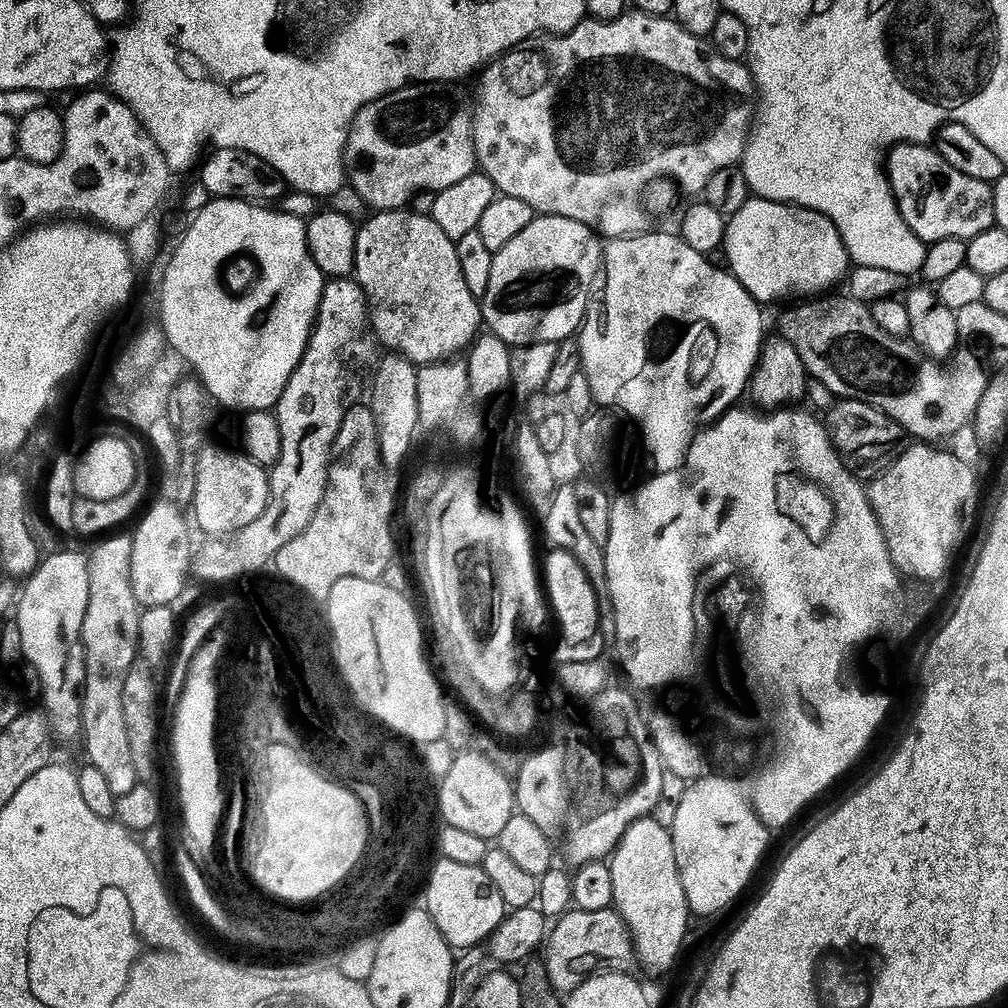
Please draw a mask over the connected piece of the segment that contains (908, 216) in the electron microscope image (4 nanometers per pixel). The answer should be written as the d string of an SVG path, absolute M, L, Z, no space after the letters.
M893 144L886 152L886 175L892 197L896 199L898 210L910 226L910 230L925 245L932 246L939 240L972 240L982 230L993 227L994 202L992 201L992 184L982 182L978 178L970 178L970 174L962 174L962 170L954 170L946 158L928 144Z

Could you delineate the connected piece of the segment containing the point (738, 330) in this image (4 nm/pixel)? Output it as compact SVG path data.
M649 230L638 232L634 236L613 236L602 248L602 284L604 293L600 300L604 305L600 308L600 320L589 315L578 332L580 341L580 362L584 368L594 366L600 361L606 361L608 356L614 356L615 364L624 360L630 362L640 357L644 352L644 332L660 320L660 316L708 316L716 328L720 328L720 336L688 336L688 340L696 340L696 360L704 368L704 374L712 374L712 398L716 392L716 400L712 404L712 414L726 406L742 388L746 374L755 372L752 360L756 354L756 346L764 344L764 316L760 313L761 305L743 288L732 275L731 271L711 264L707 255L688 246L686 241L672 232L655 232Z

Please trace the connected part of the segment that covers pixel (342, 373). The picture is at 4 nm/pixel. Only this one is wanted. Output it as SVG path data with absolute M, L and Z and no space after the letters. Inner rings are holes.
M355 278L329 279L322 290L308 349L294 374L290 374L274 409L278 434L282 434L282 450L268 472L268 504L264 510L268 516L276 516L276 544L298 538L310 526L310 518L314 518L322 502L336 435L344 417L352 356L360 356L367 350L364 335L369 332L368 300L359 282Z

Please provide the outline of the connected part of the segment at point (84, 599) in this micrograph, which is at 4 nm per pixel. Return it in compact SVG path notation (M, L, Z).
M56 552L53 556L45 555L41 559L40 563L36 565L31 576L27 577L23 581L22 591L18 596L18 603L14 608L14 623L22 630L22 646L24 647L24 655L27 663L32 664L34 670L37 671L38 693L40 692L40 704L39 707L46 713L46 724L53 733L56 732L60 736L68 736L79 733L80 731L80 693L82 691L82 685L84 682L84 647L82 646L82 620L86 614L86 604L90 598L90 570L88 569L87 555L80 552Z

